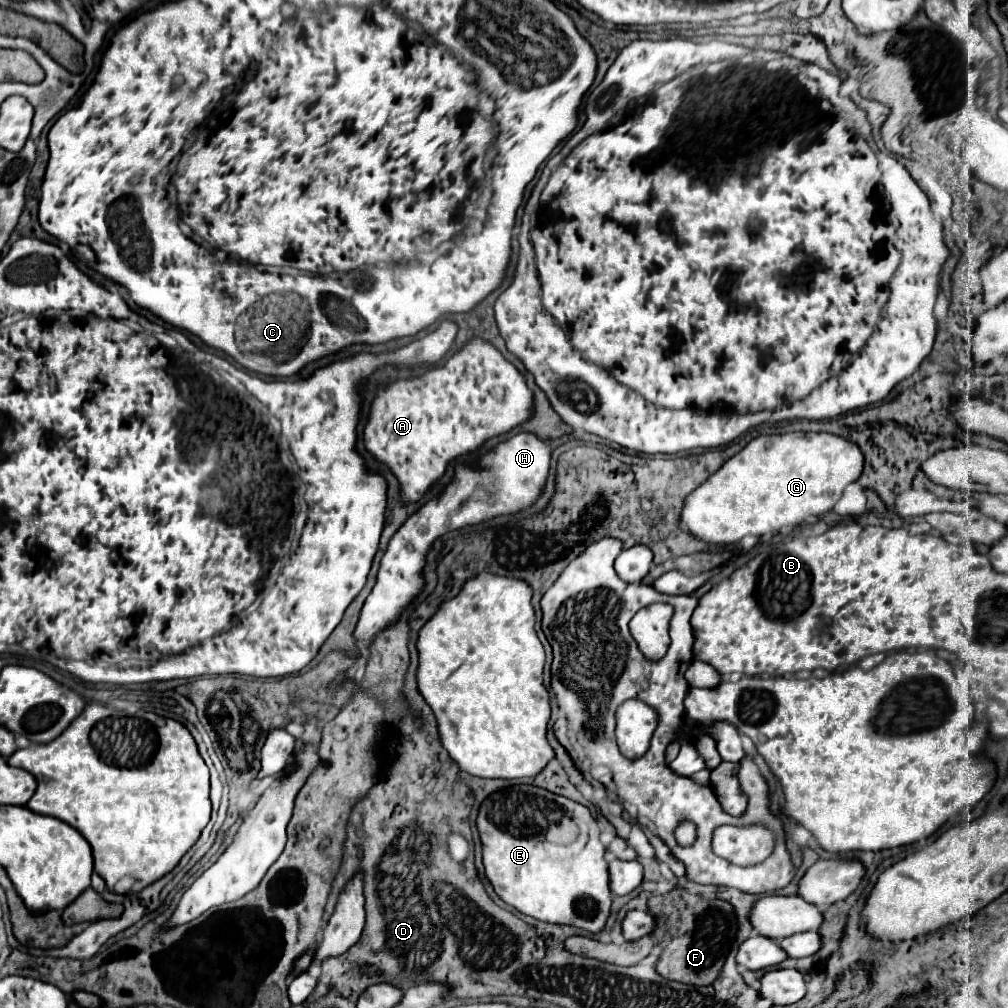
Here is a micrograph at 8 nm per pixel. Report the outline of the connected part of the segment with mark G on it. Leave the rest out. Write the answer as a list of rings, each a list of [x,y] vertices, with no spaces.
[[[791,432],[781,436],[753,438],[739,454],[729,458],[707,482],[687,494],[681,510],[681,526],[689,534],[695,534],[701,542],[727,546],[739,542],[743,536],[763,536],[779,532],[781,528],[799,526],[809,516],[821,516],[829,512],[843,496],[847,484],[855,482],[863,470],[863,454],[859,446],[825,432]]]

